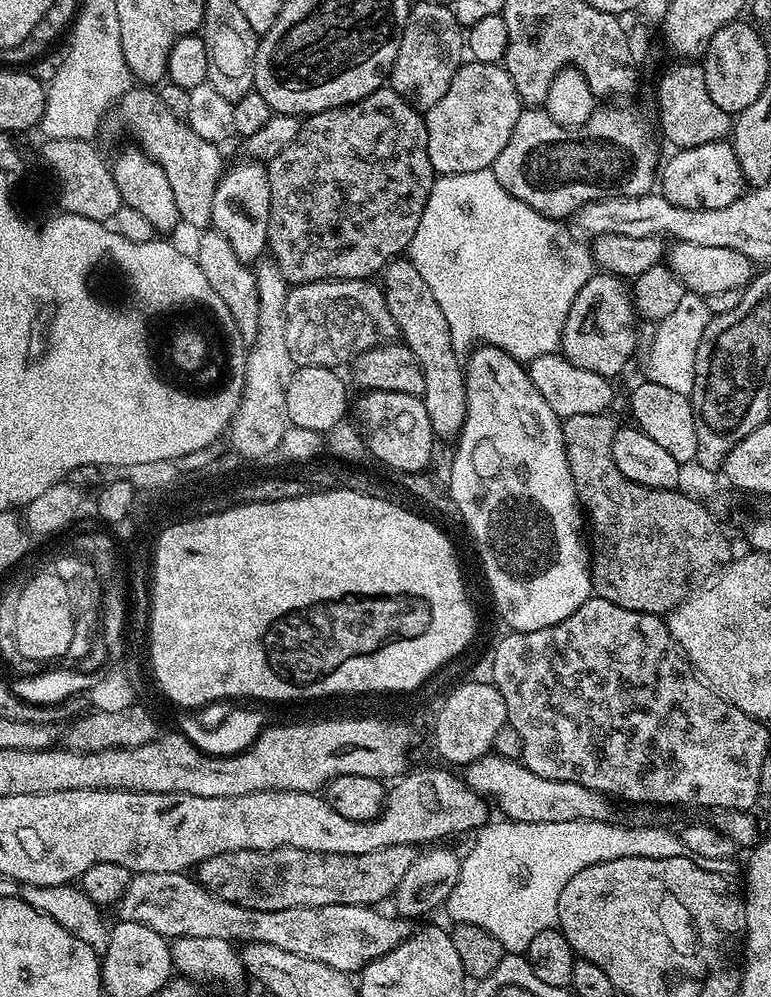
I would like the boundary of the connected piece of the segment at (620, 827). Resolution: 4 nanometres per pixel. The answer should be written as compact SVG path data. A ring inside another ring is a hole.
M507 818L501 821L501 824L489 822L475 833L472 849L463 853L458 882L454 882L454 890L450 890L446 911L453 925L473 924L488 931L501 943L505 953L527 953L530 941L542 934L542 930L556 924L558 898L566 882L570 882L578 870L614 858L678 858L688 855L675 831L659 828L656 824L616 824L607 820L517 824Z

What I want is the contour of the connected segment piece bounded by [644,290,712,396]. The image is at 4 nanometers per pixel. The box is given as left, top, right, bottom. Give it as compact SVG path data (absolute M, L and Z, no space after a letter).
M686 290L673 313L668 314L666 318L655 325L656 332L646 358L645 379L661 384L661 386L684 396L691 395L698 344L711 317L707 301Z

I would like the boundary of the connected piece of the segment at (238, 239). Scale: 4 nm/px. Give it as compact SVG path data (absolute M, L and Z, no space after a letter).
M257 161L242 163L225 171L211 203L213 229L230 243L236 256L245 264L263 257L268 245L270 216L270 184L267 167Z

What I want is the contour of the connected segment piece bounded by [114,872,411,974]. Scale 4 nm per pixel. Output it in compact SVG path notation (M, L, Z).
M137 872L114 905L120 920L150 926L150 930L166 938L189 936L269 943L349 974L359 973L370 962L396 949L411 931L411 923L405 917L394 917L394 920L383 916L380 910L367 904L286 908L273 912L248 909L210 894L188 872Z

